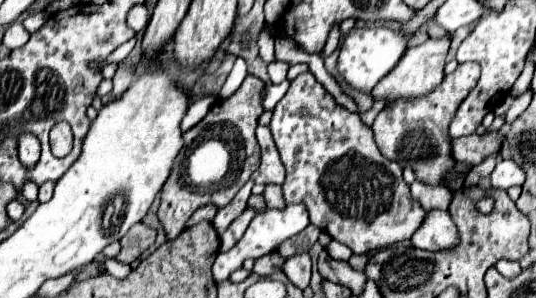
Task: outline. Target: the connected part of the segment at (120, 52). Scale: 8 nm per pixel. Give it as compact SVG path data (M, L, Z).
M133 37L121 46L119 46L108 58L101 64L92 63L90 66L92 68L96 68L98 66L105 66L111 63L119 63L122 62L132 51L136 44L136 38Z

